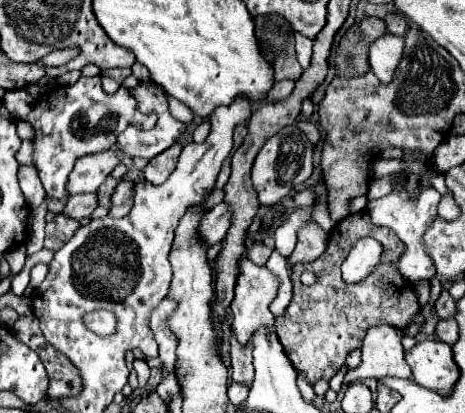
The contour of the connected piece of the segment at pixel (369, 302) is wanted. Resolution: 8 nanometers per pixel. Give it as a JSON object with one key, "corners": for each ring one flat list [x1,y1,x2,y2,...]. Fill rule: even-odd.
{"corners":[[365,210,349,214,345,220,335,224,335,228,329,234,329,244,325,252,315,262,293,266,293,298,285,308,285,314,277,318,275,328,293,368,299,374,305,374,309,384,315,384,321,378,333,378,343,368,349,352,361,348,361,340,365,338,371,326,391,324,395,328,407,328,413,316,419,312,419,304,413,294,413,284,407,282,393,266,393,262,397,260,397,252,403,252,403,244,399,240,397,244,391,244,391,238,375,236,377,240,385,238,379,242,383,242,385,252,393,252,393,260,389,260,387,264,379,262,379,266,357,284,345,284,341,280,341,262,347,258,353,244,375,230,379,228,373,226],[303,270,317,274,317,282,313,286,301,284]]}

